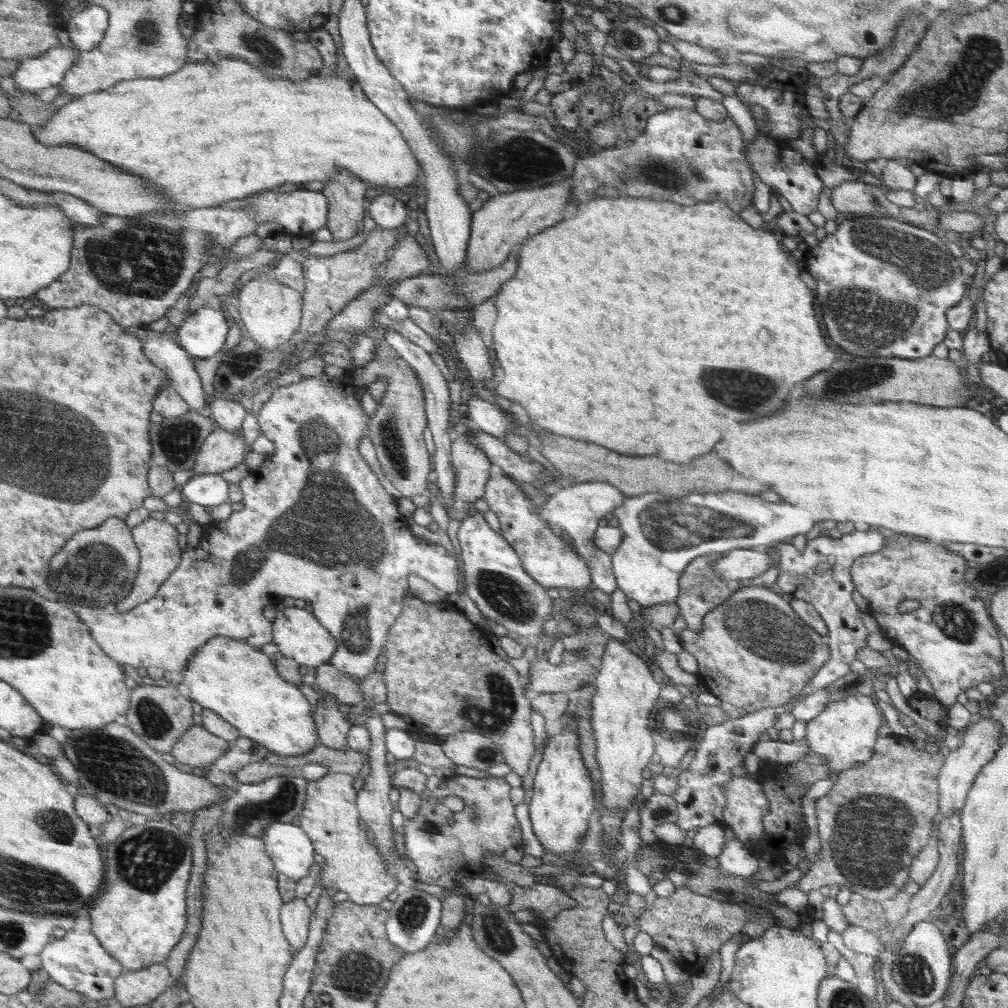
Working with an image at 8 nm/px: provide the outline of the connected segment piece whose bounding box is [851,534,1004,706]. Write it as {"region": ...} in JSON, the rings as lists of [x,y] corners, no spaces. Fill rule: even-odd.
{"region":[[[906,534],[890,535],[884,548],[878,552],[858,557],[852,566],[852,581],[869,602],[869,614],[876,620],[881,632],[894,644],[903,647],[909,656],[916,658],[918,667],[933,686],[934,696],[942,705],[951,706],[959,694],[980,682],[992,682],[1003,674],[1002,647],[998,640],[997,626],[988,613],[988,600],[982,600],[964,581],[966,560],[963,556],[950,552],[942,543],[919,541],[918,537]],[[903,600],[918,600],[920,607],[900,614],[898,604]]]}

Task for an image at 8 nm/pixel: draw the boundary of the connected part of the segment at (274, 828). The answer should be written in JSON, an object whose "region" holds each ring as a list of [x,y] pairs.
{"region":[[[274,823],[258,838],[266,844],[270,858],[278,872],[296,883],[309,874],[314,863],[316,847],[305,830],[294,824]]]}

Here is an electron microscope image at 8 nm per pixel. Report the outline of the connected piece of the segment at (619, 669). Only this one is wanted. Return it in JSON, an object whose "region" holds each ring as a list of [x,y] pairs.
{"region":[[[610,639],[605,645],[600,668],[592,684],[597,688],[593,698],[591,725],[595,734],[595,756],[602,772],[603,798],[600,804],[607,809],[628,810],[628,804],[636,802],[636,794],[642,784],[642,770],[655,754],[650,736],[651,722],[648,714],[660,694],[660,684],[654,682],[650,668],[632,654],[618,639]]]}

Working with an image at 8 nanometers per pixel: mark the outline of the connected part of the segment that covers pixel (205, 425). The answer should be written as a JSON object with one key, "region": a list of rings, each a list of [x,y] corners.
{"region":[[[189,411],[180,418],[163,418],[160,424],[154,424],[149,430],[153,445],[152,466],[163,466],[172,473],[190,471],[205,438],[216,428],[206,417],[207,413],[201,415]]]}

